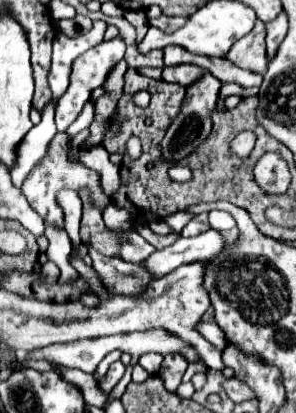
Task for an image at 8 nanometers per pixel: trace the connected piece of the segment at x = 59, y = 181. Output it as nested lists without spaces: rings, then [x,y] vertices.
[[[87,128],[78,133],[69,143],[69,137],[65,132],[58,132],[51,143],[49,143],[49,149],[47,149],[47,155],[33,167],[33,171],[27,175],[27,179],[23,181],[23,195],[27,197],[27,201],[31,203],[31,207],[51,225],[55,227],[63,227],[65,223],[65,217],[63,217],[63,209],[59,207],[57,203],[57,193],[59,189],[63,189],[67,185],[67,189],[72,189],[79,193],[80,190],[86,190],[91,195],[94,203],[103,212],[105,207],[110,202],[110,199],[104,193],[104,190],[100,184],[100,175],[95,173],[93,169],[87,169],[83,163],[79,161],[73,161],[69,157],[69,151],[71,147],[79,147],[79,145],[89,136],[90,130]]]

